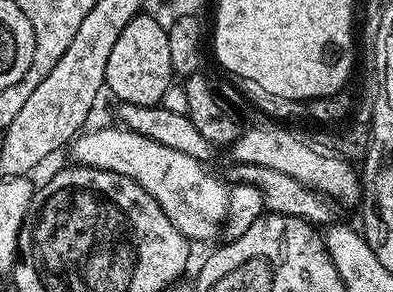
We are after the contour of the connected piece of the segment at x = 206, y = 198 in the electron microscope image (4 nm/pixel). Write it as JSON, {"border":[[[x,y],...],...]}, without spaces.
{"border":[[[114,126],[115,128],[95,128],[84,131],[75,137],[69,145],[69,153],[76,165],[81,168],[96,168],[97,170],[109,170],[121,174],[125,178],[133,178],[147,191],[151,197],[165,210],[169,222],[177,226],[177,230],[188,241],[211,240],[222,233],[227,218],[229,206],[229,188],[222,179],[218,180],[213,173],[207,172],[208,165],[197,158],[189,158],[189,154],[181,154],[181,150],[169,150],[169,146],[161,146],[161,142],[153,142],[136,132],[130,132],[128,128]]]}

